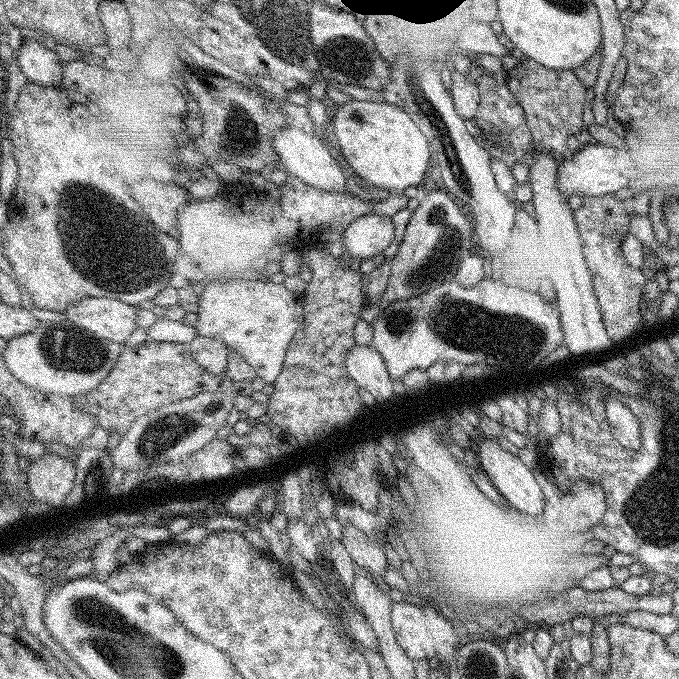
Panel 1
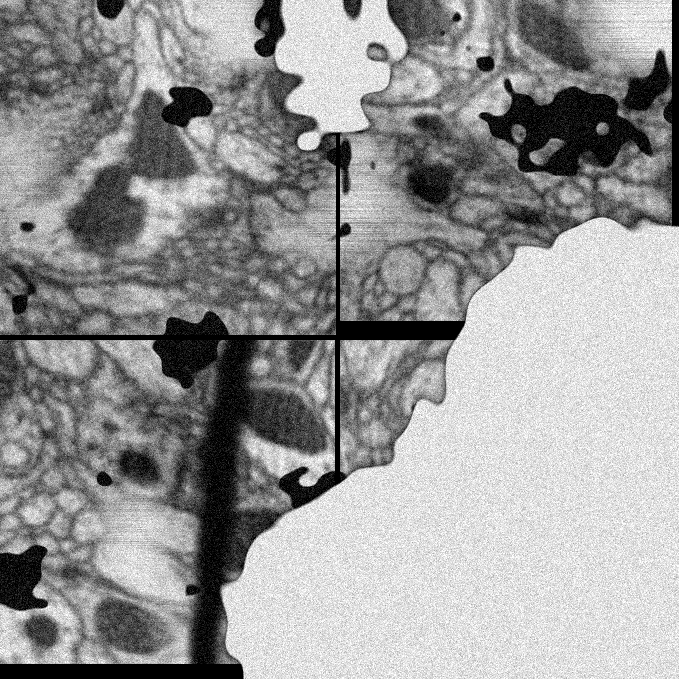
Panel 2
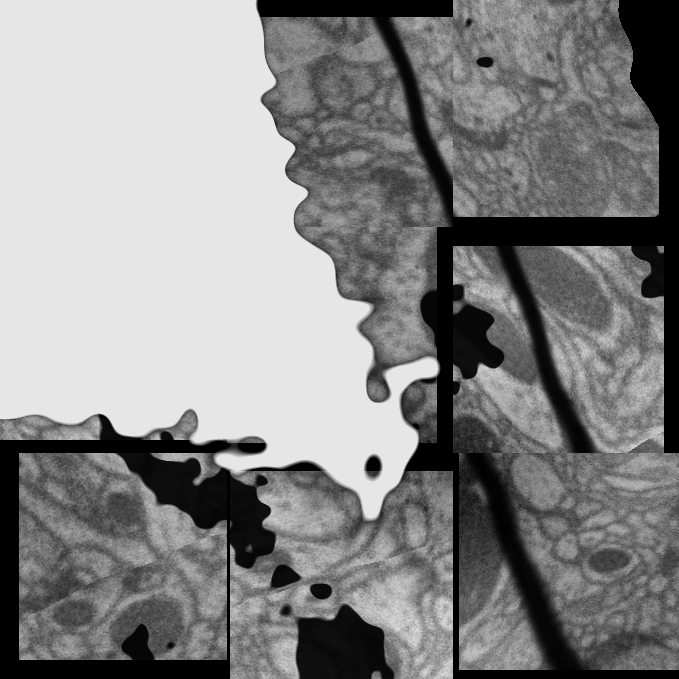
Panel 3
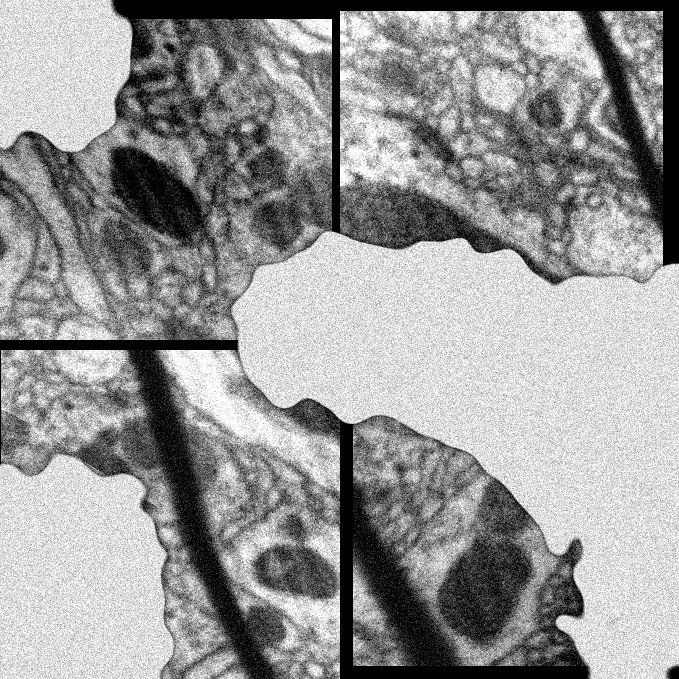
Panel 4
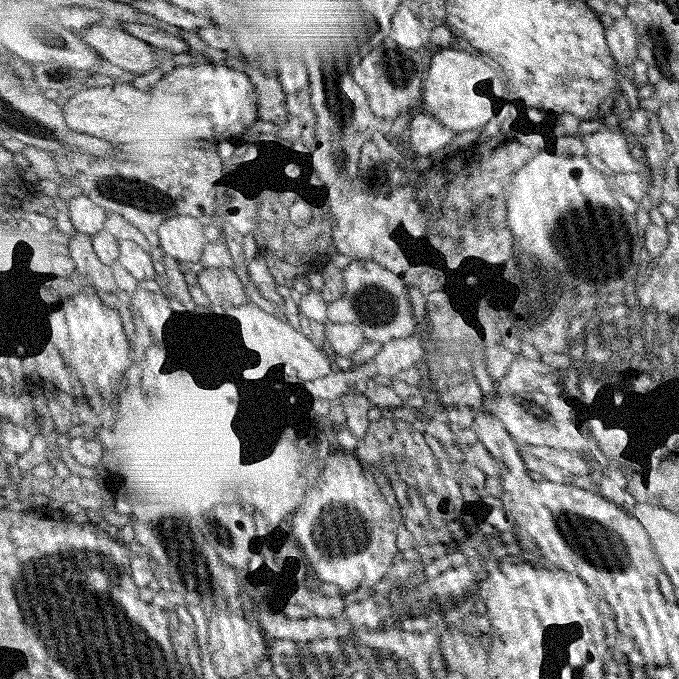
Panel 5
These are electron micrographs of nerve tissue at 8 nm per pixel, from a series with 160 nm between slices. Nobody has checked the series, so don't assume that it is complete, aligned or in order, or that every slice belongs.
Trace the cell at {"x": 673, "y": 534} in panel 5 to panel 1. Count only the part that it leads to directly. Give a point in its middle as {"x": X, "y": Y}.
{"x": 510, "y": 477}

